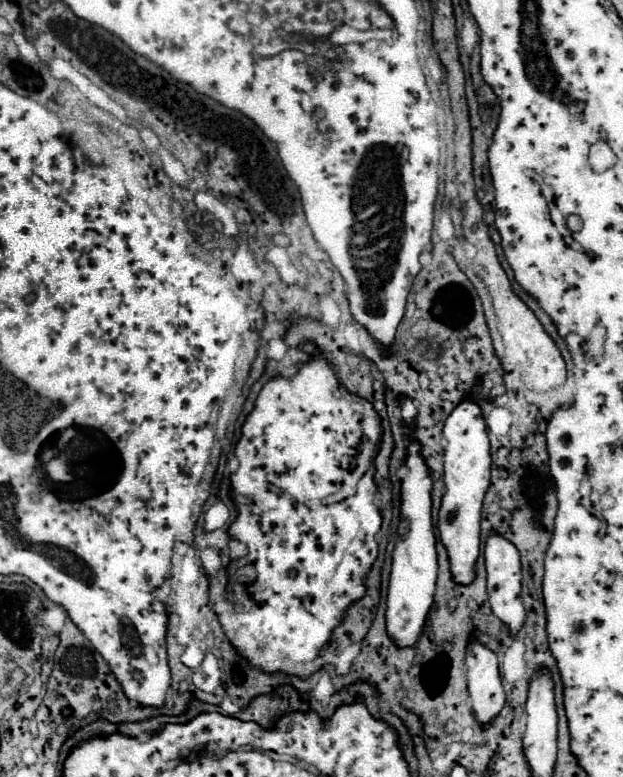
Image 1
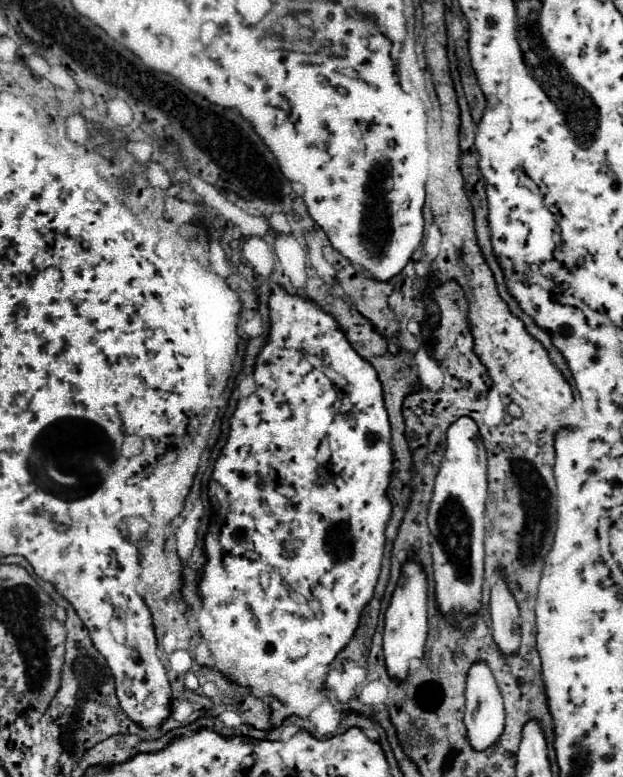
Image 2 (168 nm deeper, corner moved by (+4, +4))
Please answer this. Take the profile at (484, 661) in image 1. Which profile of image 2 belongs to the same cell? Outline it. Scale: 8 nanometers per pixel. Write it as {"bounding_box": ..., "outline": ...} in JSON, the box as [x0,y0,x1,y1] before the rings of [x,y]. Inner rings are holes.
{"bounding_box":[464,661,504,751],"outline":[[[476,661],[466,677],[466,715],[464,723],[468,729],[468,741],[474,749],[482,751],[484,747],[490,747],[504,731],[504,707],[502,707],[502,695],[496,685],[496,679],[486,665],[486,661]]]}

